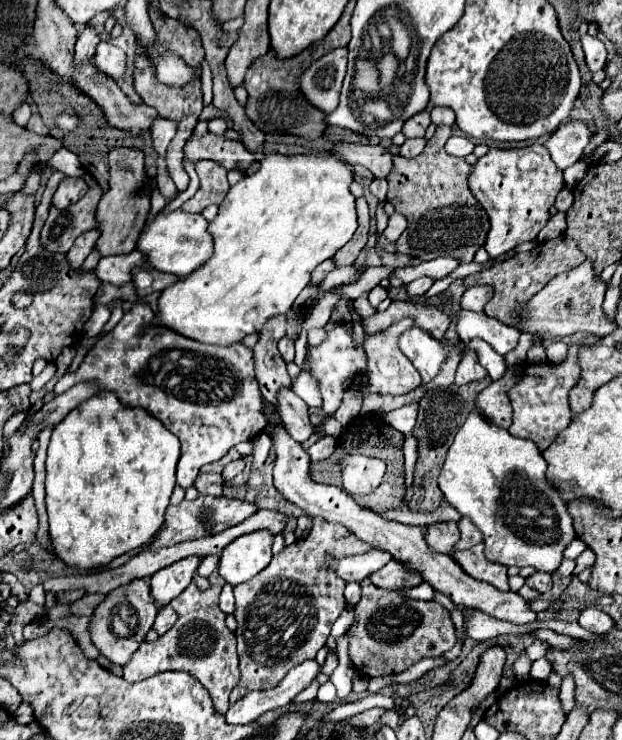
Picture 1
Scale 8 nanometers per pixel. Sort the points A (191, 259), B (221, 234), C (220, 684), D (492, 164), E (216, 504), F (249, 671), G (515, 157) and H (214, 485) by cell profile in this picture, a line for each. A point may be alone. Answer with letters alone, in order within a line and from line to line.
A
B
C
D G
E
F
H

